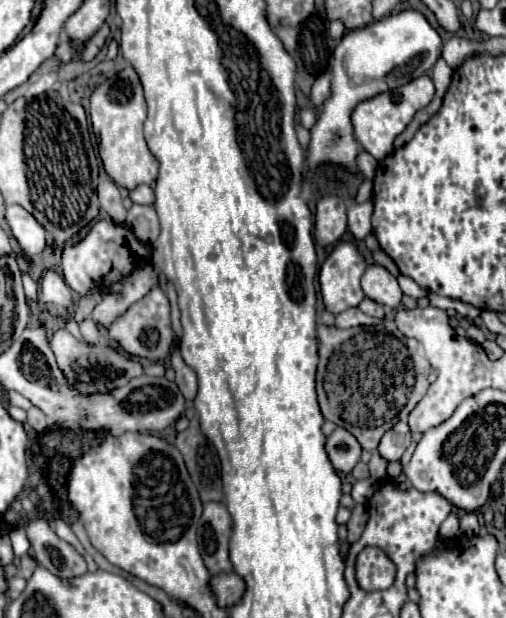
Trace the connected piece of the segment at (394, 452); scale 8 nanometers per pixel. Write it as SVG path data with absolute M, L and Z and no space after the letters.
M399 421L393 429L389 429L389 433L385 433L377 451L385 461L399 461L409 443L411 443L409 425L407 421Z

